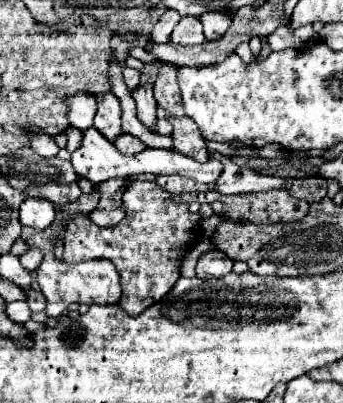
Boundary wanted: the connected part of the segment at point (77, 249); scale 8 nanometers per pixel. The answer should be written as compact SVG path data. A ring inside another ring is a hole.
M135 180L123 194L127 216L119 226L101 228L87 216L69 220L63 228L63 260L83 262L93 258L107 258L115 264L121 276L121 302L119 306L129 316L139 316L151 304L159 302L179 280L179 266L185 252L197 242L199 214L191 214L187 204L167 202L171 194L159 188L155 182Z

